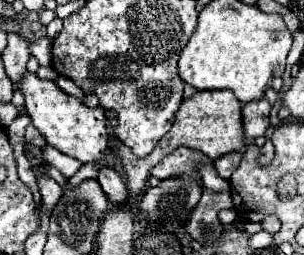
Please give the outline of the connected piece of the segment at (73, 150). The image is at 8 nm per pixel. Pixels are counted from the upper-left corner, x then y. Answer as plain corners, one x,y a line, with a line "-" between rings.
26,73
16,83
16,89
26,99
26,113
32,117
32,125
44,135
46,143
54,145
58,151
78,159
80,163
92,163
100,161
108,147
108,119
102,113
102,107
90,109
84,103
80,103
76,97
64,93
54,81
40,79
36,73

